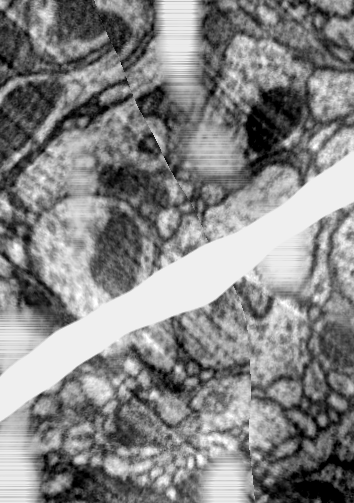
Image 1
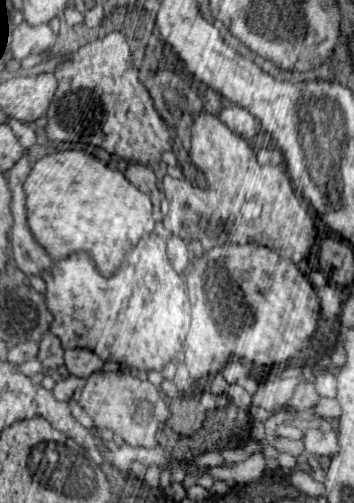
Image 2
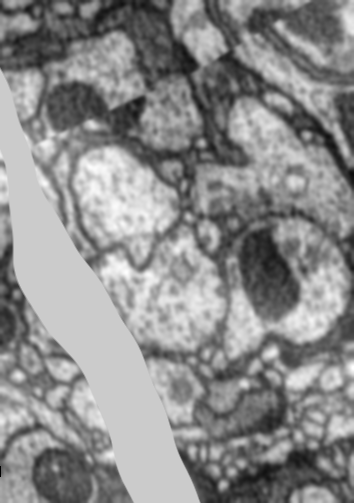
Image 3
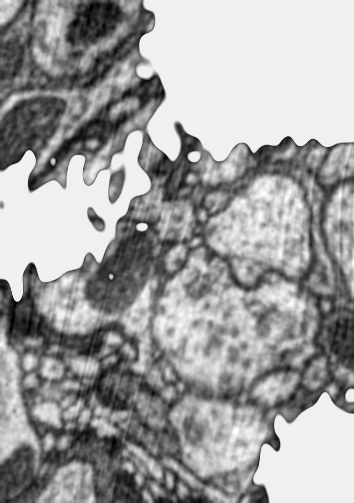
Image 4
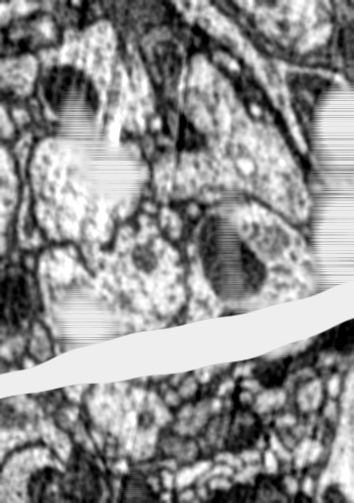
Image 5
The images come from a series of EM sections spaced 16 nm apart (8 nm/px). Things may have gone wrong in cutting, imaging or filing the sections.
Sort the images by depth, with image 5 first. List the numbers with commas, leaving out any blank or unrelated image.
5, 4, 3, 2, 1

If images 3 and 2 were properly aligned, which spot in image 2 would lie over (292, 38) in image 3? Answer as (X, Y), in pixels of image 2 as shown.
(255, 40)

